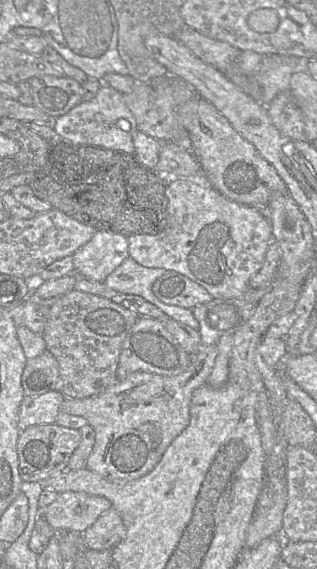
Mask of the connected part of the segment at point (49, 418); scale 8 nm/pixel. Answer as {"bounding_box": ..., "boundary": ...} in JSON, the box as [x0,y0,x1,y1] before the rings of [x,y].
{"bounding_box":[18,390,65,431],"boundary":[[[52,390],[37,397],[25,396],[18,413],[19,430],[23,431],[34,425],[55,423],[65,398],[59,390]]]}

